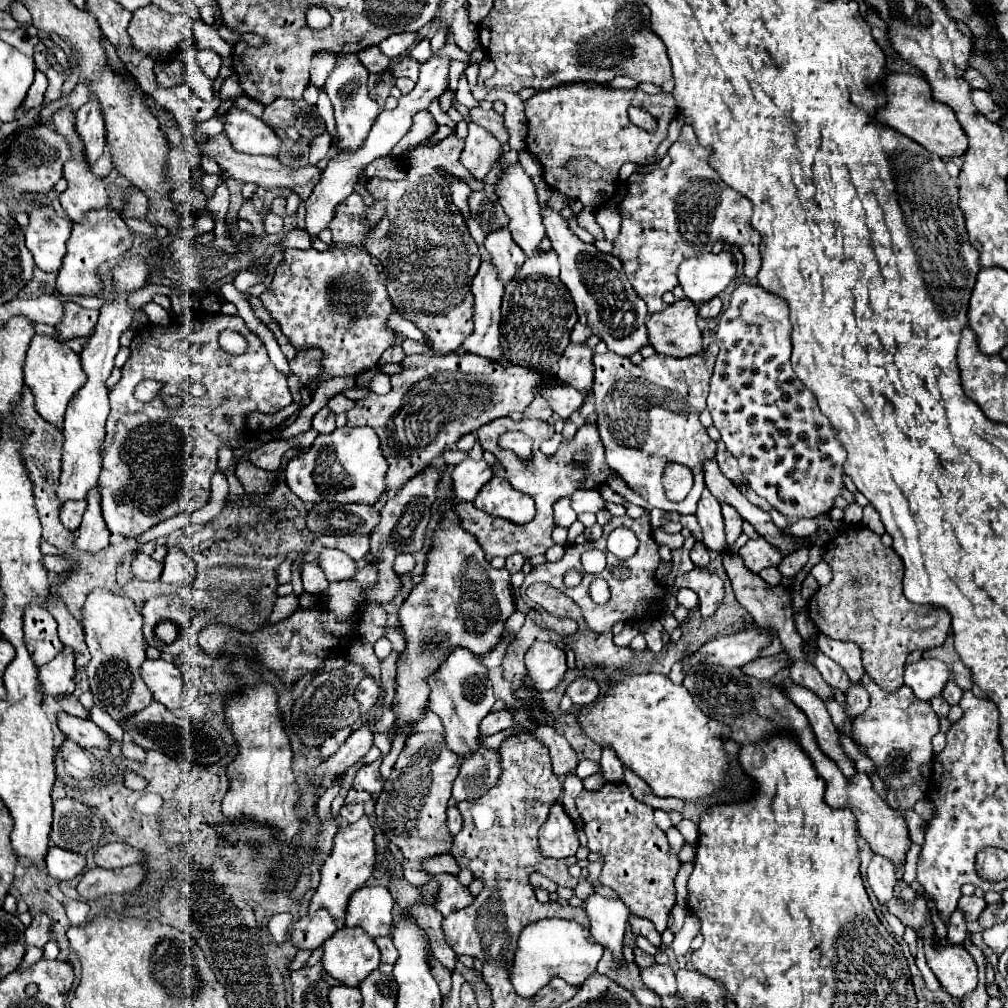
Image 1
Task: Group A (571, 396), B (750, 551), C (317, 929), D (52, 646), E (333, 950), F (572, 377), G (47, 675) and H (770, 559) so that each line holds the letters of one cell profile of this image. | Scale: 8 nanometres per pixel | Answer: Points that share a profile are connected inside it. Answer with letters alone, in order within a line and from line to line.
A
B H
C
D
E
F
G

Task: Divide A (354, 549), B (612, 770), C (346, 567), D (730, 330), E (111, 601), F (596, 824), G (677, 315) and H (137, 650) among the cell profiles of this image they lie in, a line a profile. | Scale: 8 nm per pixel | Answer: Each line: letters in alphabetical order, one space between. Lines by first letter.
A
B
C
D
E H
F
G

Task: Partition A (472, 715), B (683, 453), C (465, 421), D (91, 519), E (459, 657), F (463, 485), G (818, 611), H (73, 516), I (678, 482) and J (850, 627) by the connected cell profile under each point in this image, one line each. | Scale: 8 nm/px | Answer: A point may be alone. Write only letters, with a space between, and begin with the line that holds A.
A E
B
C
D
F
G J
H
I

